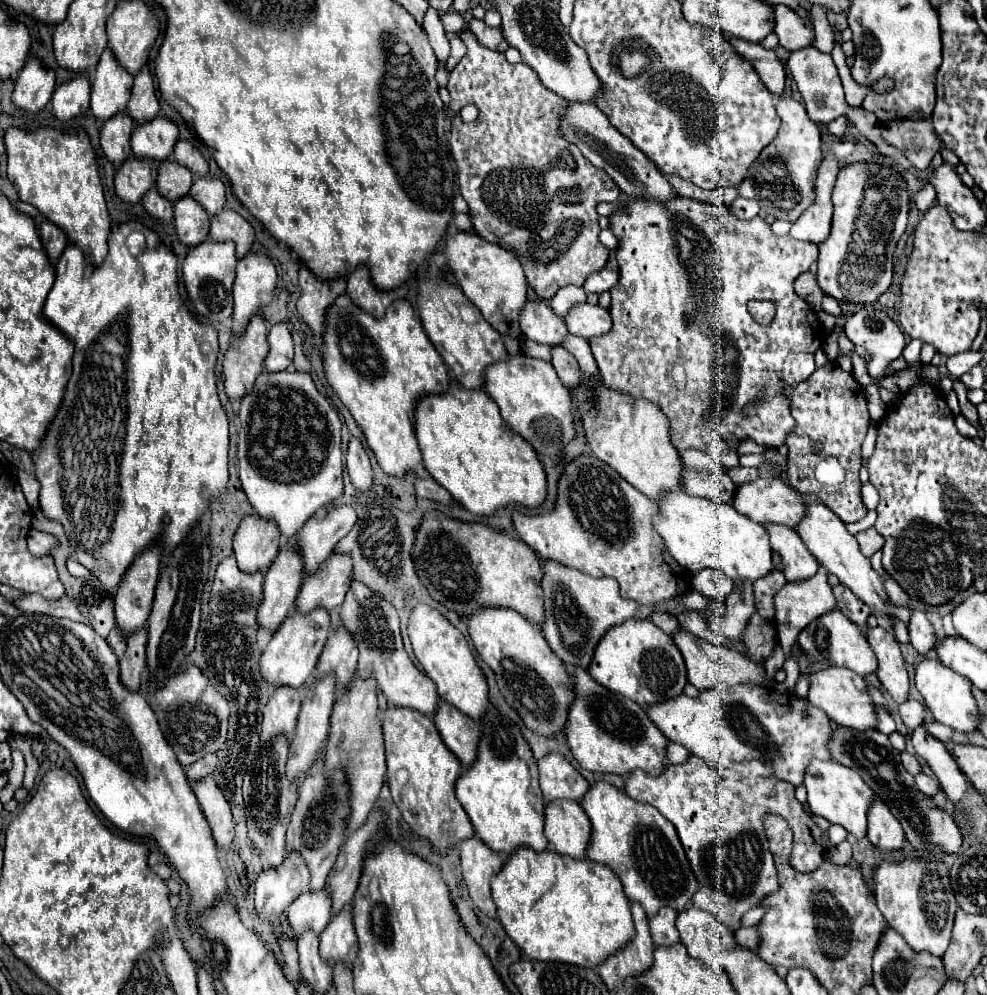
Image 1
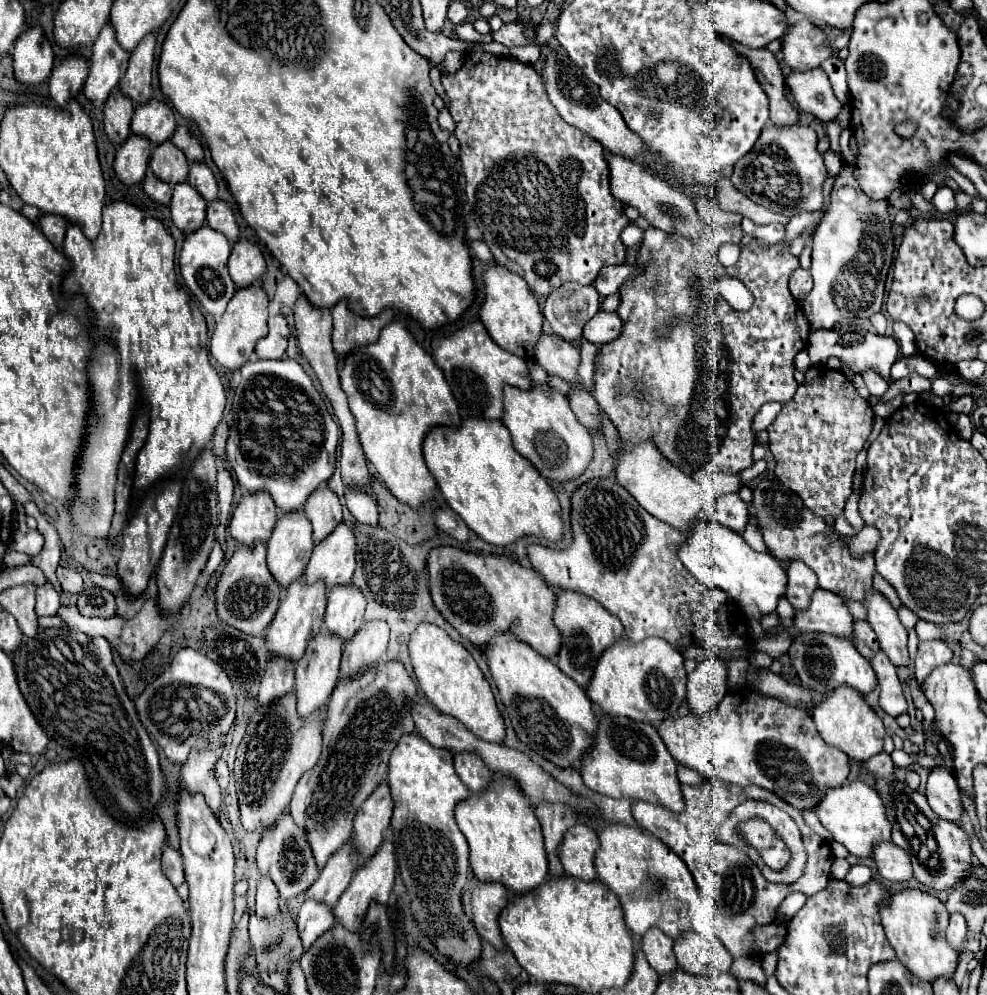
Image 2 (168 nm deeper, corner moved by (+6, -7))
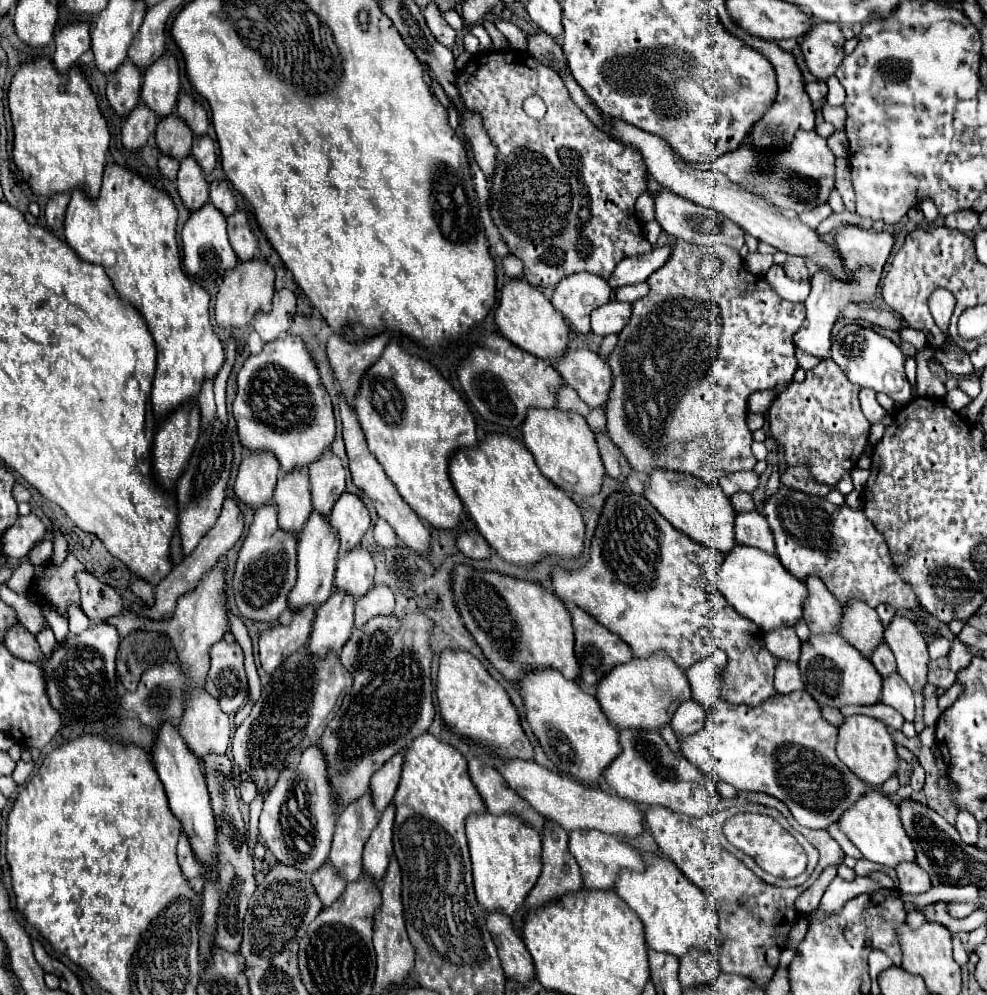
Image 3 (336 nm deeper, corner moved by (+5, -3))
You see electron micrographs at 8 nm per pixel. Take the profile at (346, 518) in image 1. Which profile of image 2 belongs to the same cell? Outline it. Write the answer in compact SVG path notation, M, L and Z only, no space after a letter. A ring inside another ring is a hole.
M318 488L304 506L304 514L312 524L314 544L322 542L342 522L342 506L338 496L328 488Z

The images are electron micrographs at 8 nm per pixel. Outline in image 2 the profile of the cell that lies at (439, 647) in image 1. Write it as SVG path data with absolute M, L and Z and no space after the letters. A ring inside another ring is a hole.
M422 622L408 640L412 668L420 682L424 696L444 714L460 720L472 734L488 742L504 740L504 720L498 712L494 694L488 680L480 672L470 652L456 640L452 640L440 626Z

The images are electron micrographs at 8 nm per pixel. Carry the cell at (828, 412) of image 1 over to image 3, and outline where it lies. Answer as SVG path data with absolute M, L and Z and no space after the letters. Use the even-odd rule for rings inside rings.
M825 358L815 368L807 370L801 384L789 384L787 390L775 398L769 410L769 430L777 444L785 450L789 466L805 462L813 468L813 476L819 484L831 486L849 472L863 454L871 428L859 408L859 390L861 388L849 382L831 358Z

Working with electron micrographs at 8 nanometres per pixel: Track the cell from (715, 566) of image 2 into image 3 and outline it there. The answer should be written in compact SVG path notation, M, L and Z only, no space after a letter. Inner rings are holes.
M735 546L725 558L713 578L723 592L725 600L745 618L755 622L763 632L771 632L783 626L795 626L803 616L807 600L807 586L789 574L777 556L751 546Z

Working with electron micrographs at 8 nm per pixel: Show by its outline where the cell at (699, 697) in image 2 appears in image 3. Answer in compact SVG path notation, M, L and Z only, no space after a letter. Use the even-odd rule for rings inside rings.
M689 700L689 702L683 702L681 708L675 712L671 720L671 728L677 738L685 738L701 730L703 722L705 722L705 710L695 700Z

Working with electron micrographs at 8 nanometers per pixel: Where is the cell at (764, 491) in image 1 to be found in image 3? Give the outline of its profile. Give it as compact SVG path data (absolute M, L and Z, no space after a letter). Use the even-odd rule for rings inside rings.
M781 486L779 492L765 502L763 516L775 536L781 564L801 582L809 576L817 576L841 602L863 600L873 608L891 604L895 610L911 616L923 614L917 594L913 594L913 588L897 574L883 534L865 518L863 510L853 510L847 504L833 506L821 496L807 496Z

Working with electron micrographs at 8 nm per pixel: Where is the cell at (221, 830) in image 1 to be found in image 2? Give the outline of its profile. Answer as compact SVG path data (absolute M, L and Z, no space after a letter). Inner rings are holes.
M190 752L188 762L182 766L182 782L190 794L204 794L210 810L220 816L222 792L218 782L214 780L214 764L220 756L218 752Z

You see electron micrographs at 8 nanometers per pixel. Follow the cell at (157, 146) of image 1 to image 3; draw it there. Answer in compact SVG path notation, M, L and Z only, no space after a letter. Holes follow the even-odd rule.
M165 52L155 66L149 66L143 76L141 100L157 112L157 116L167 116L173 112L179 94L179 62L177 56Z

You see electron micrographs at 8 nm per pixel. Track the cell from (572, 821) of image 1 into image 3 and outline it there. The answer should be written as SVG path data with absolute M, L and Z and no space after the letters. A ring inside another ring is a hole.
M573 830L571 838L569 838L569 850L571 850L571 854L575 856L575 860L581 868L583 888L589 888L589 890L613 890L619 872L625 870L625 868L637 870L637 872L645 870L645 862L633 846L619 840L617 836L601 834L599 830L589 830L589 832Z

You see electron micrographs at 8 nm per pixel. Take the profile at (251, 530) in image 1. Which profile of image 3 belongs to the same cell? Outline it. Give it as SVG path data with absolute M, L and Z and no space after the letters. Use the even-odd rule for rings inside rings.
M269 450L245 454L233 486L237 498L257 510L261 504L273 498L279 472L279 462L273 458L273 454L269 454Z

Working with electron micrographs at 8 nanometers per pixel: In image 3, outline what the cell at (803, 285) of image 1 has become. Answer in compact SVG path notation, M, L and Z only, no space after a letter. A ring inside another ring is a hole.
M789 256L787 262L783 264L783 270L791 280L809 280L809 272L807 272L805 260L799 258L799 256Z

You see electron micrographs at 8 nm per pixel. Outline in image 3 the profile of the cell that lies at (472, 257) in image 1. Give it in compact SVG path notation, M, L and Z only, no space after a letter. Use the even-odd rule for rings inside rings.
M509 280L503 286L501 302L495 312L495 322L507 340L511 340L515 346L519 346L521 350L525 350L537 358L557 360L569 348L567 346L571 340L569 324L561 318L561 314L557 314L553 304L541 292L537 288L533 288L531 284L527 284L525 280Z

